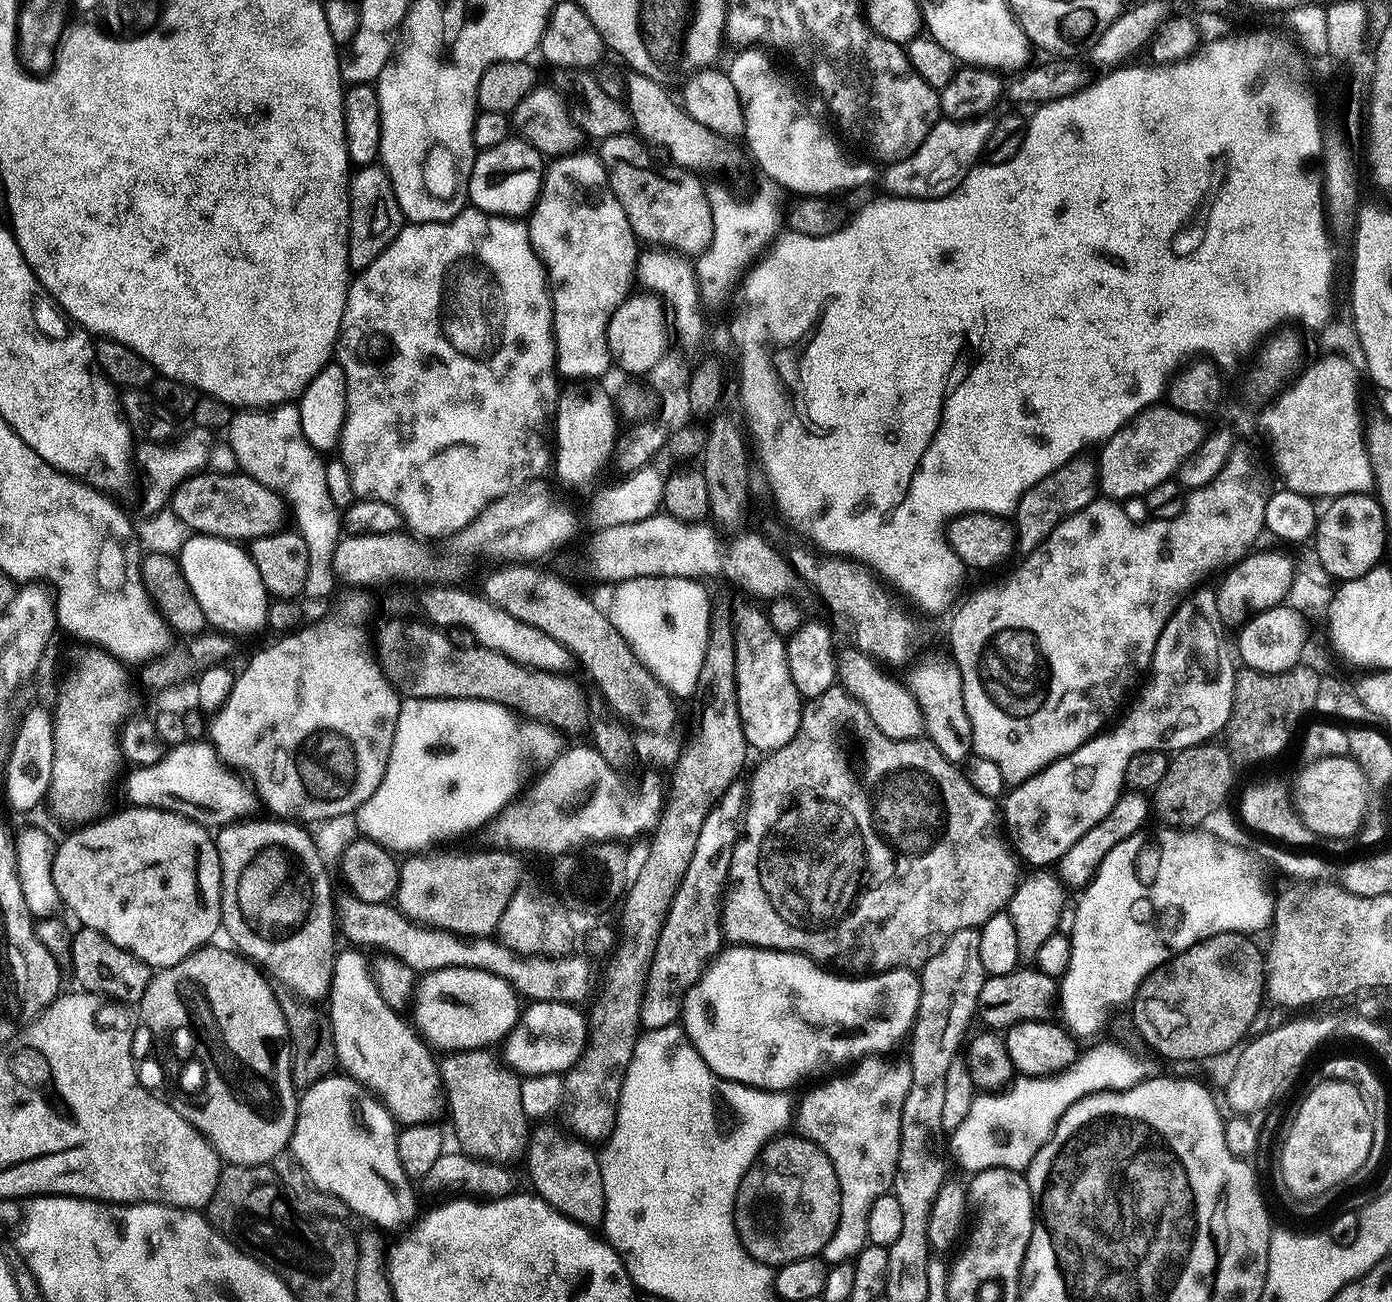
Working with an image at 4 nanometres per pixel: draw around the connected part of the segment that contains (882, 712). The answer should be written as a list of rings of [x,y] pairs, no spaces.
[[[855,650],[841,651],[838,656],[838,684],[845,688],[855,700],[870,714],[870,722],[886,734],[886,738],[895,740],[919,740],[925,735],[924,715],[907,683],[899,684],[872,657]]]

